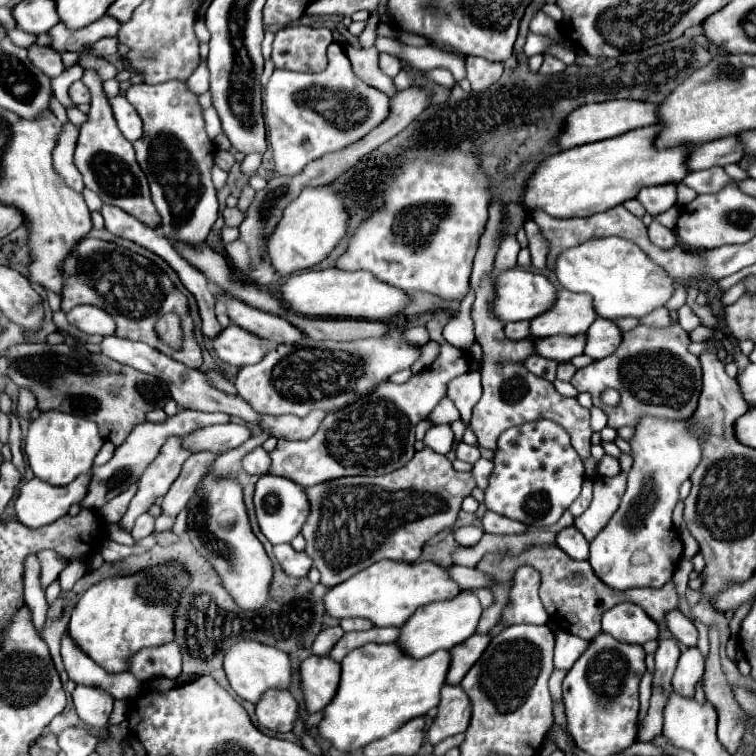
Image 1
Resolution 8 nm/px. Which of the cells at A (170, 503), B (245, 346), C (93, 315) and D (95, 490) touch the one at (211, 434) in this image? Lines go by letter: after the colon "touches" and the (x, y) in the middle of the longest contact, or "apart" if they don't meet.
A: touches (205, 450)
B: apart
C: apart
D: touches (205, 426)

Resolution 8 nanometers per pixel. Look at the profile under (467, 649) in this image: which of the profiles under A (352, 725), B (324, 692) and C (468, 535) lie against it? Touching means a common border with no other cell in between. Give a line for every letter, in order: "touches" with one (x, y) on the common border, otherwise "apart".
A: touches (448, 667)
B: apart
C: apart

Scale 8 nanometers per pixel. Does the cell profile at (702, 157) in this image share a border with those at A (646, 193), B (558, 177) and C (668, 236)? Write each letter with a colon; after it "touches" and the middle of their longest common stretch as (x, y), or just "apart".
A: apart
B: touches (687, 160)
C: apart

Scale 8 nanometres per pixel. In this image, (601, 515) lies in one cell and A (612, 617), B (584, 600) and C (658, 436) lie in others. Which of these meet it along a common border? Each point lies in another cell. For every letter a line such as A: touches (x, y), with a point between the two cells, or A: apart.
A: apart
B: apart
C: touches (620, 499)

